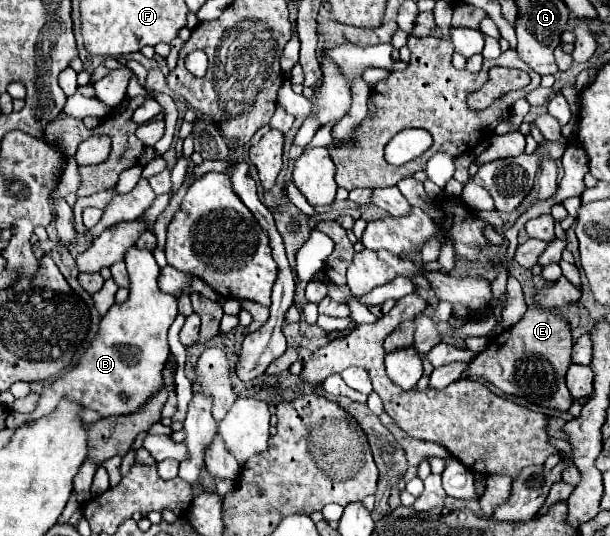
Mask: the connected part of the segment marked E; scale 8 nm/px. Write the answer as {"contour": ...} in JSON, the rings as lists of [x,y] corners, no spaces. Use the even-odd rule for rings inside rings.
{"contour":[[[532,307],[514,327],[496,335],[496,341],[492,337],[488,349],[478,353],[468,363],[468,369],[460,377],[466,379],[470,375],[486,375],[486,379],[492,381],[492,385],[504,393],[526,397],[536,405],[566,411],[572,405],[572,397],[570,391],[566,389],[564,379],[570,363],[572,363],[572,337],[568,321],[554,311]]]}

